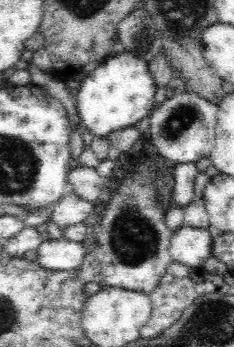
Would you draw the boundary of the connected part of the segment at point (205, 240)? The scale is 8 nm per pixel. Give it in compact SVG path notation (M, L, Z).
M183 222L173 230L170 239L173 260L187 266L201 266L211 256L212 237L208 228L193 227Z

